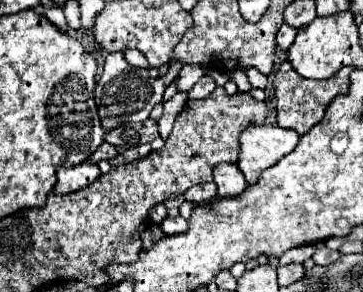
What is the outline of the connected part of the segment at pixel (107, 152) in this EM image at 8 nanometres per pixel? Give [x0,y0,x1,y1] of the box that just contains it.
[89,142,119,164]

